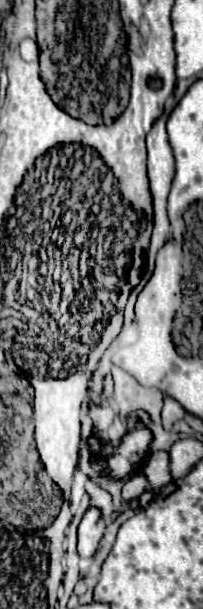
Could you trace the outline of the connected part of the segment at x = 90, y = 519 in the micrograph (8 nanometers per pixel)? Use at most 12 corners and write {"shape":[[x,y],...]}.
{"shape":[[90,506],[78,526],[78,556],[92,558],[106,530]]}

